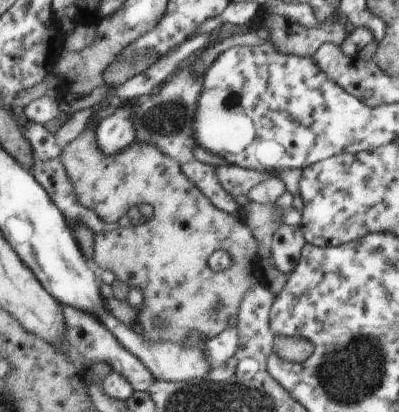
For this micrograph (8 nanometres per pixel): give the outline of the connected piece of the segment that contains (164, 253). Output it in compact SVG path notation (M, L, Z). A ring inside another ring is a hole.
M88 125L72 142L62 145L60 162L72 182L76 200L104 223L118 222L134 205L145 203L152 208L152 216L143 224L132 224L132 227L116 228L116 231L100 232L94 236L92 256L87 259L95 271L107 270L129 288L134 286L142 292L142 307L136 320L142 335L153 342L178 342L192 330L200 332L206 340L223 332L228 318L237 316L244 292L257 282L254 277L259 261L256 237L244 222L234 214L213 208L210 200L181 173L179 165L152 144L133 141L120 150L120 154L102 156L94 144L94 127ZM218 250L228 252L232 264L226 270L212 271L207 260Z

